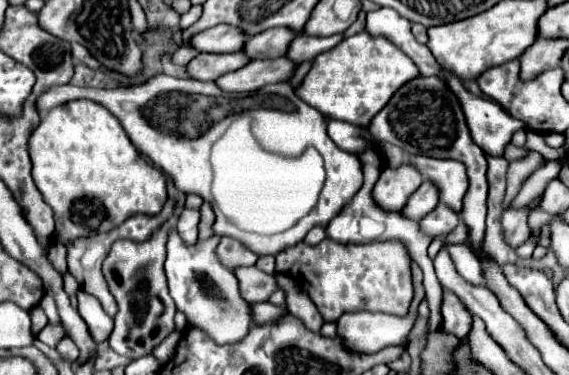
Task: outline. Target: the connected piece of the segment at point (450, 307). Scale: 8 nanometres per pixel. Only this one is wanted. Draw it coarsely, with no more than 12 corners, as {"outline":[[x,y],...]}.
{"outline":[[453,293],[443,295],[441,329],[465,337],[471,317]]}

